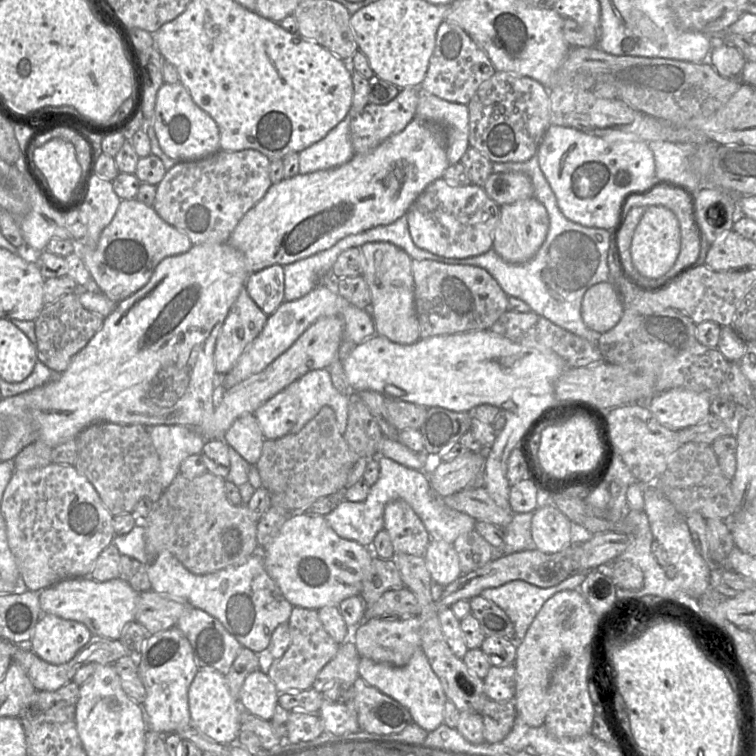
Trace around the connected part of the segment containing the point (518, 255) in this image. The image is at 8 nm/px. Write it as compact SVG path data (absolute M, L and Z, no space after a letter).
M535 198L500 206L500 216L493 233L492 249L506 262L522 264L531 260L544 243L549 230L549 215Z

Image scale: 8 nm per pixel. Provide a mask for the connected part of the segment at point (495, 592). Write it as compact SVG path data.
M576 573L548 588L541 588L523 580L514 580L500 587L486 589L480 596L495 603L509 616L515 627L513 642L518 647L544 603L558 592L578 590L586 573Z

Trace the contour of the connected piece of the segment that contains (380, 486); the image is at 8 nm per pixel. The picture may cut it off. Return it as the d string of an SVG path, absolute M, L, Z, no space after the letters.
M377 457L379 477L370 487L365 500L350 502L342 500L325 519L332 529L342 538L370 546L375 536L384 529L384 509L395 499L406 501L422 520L432 539L441 539L453 545L461 534L474 530L476 521L465 513L447 507L432 490L430 475L423 470L403 466L389 458Z

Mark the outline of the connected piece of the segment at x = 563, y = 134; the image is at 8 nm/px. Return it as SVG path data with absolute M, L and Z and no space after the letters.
M550 125L536 156L563 215L585 227L618 232L627 196L644 193L664 181L656 176L654 155L645 141L605 139L575 128Z

